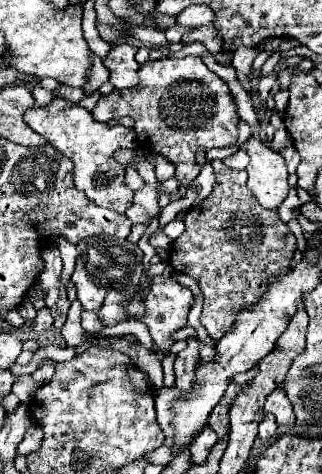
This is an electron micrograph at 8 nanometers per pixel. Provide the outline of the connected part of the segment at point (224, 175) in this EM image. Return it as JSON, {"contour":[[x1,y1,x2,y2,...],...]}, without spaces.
{"contour":[[223,160,211,162,215,170,215,186,213,192,195,208,191,208,185,214,185,232,171,242,169,248,169,264,191,278,199,282,199,288,205,296,203,300,203,312,201,312,201,324,205,326,207,334,215,340,223,338,227,330,235,324,237,314,243,308,251,308,259,298,265,294,269,286,269,278,283,276,291,270,291,258,297,248,295,236,289,232,287,224,279,218,277,210,267,210,259,206,255,196,247,188,247,172,231,170,223,164]]}

